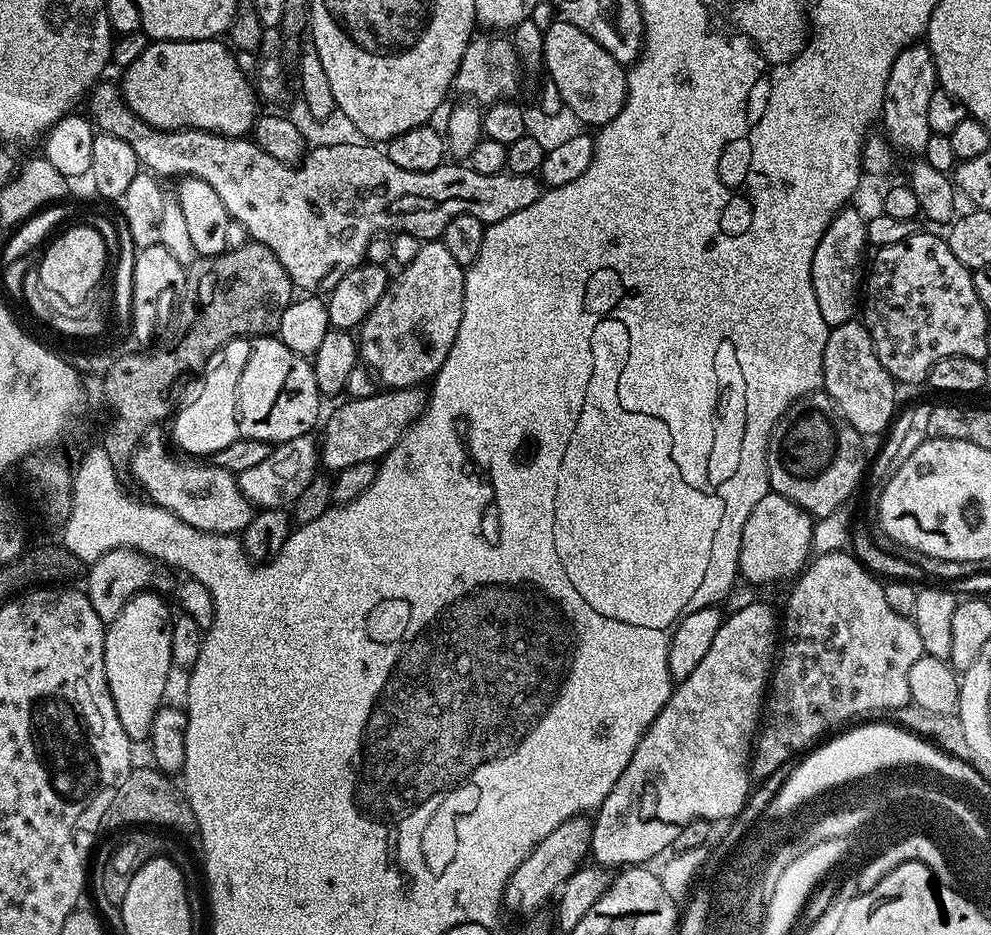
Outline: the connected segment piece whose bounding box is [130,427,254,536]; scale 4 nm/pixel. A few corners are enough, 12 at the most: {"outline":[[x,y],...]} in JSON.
{"outline":[[146,430],[130,461],[151,503],[200,532],[243,533],[237,473],[171,456]]}

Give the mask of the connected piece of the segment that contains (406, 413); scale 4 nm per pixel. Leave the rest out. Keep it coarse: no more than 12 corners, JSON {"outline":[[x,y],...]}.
{"outline":[[417,386],[345,399],[319,437],[335,474],[383,460],[423,416]]}

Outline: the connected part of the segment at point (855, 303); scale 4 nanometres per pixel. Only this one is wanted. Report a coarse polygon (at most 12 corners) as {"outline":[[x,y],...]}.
{"outline":[[845,206],[814,250],[814,298],[829,329],[857,319],[870,245]]}

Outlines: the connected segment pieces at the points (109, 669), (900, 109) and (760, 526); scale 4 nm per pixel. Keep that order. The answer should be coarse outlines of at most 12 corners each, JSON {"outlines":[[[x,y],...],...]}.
{"outlines":[[[140,592],[105,627],[106,682],[133,742],[174,672],[174,612]],[[927,43],[890,66],[882,125],[897,153],[922,154],[937,87]],[[769,491],[742,526],[740,571],[791,581],[809,563],[814,520]]]}

